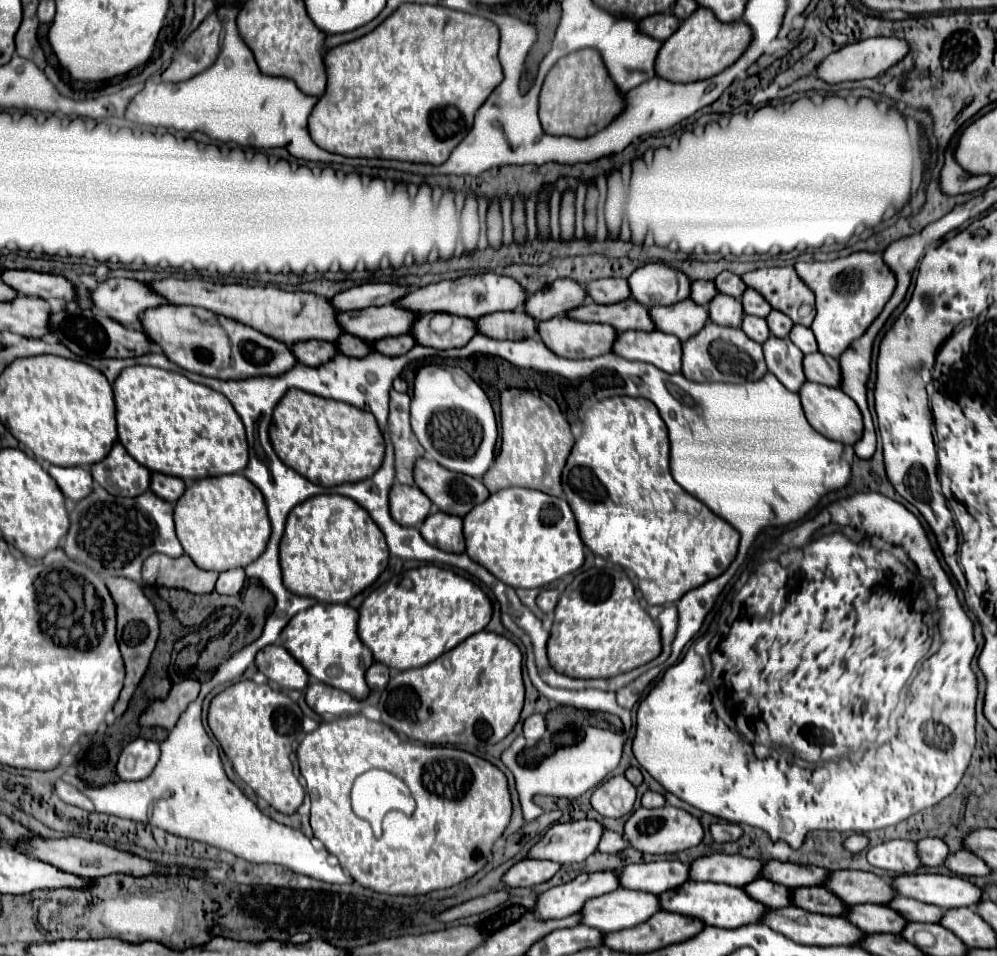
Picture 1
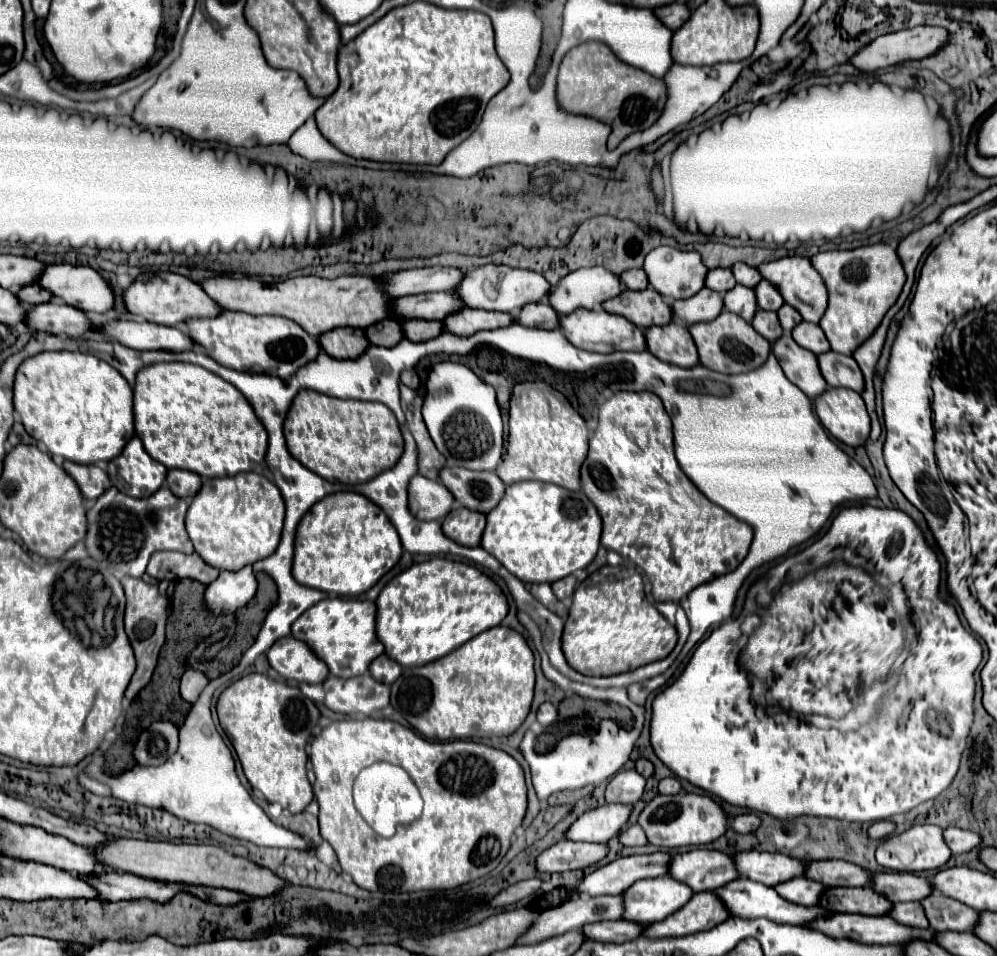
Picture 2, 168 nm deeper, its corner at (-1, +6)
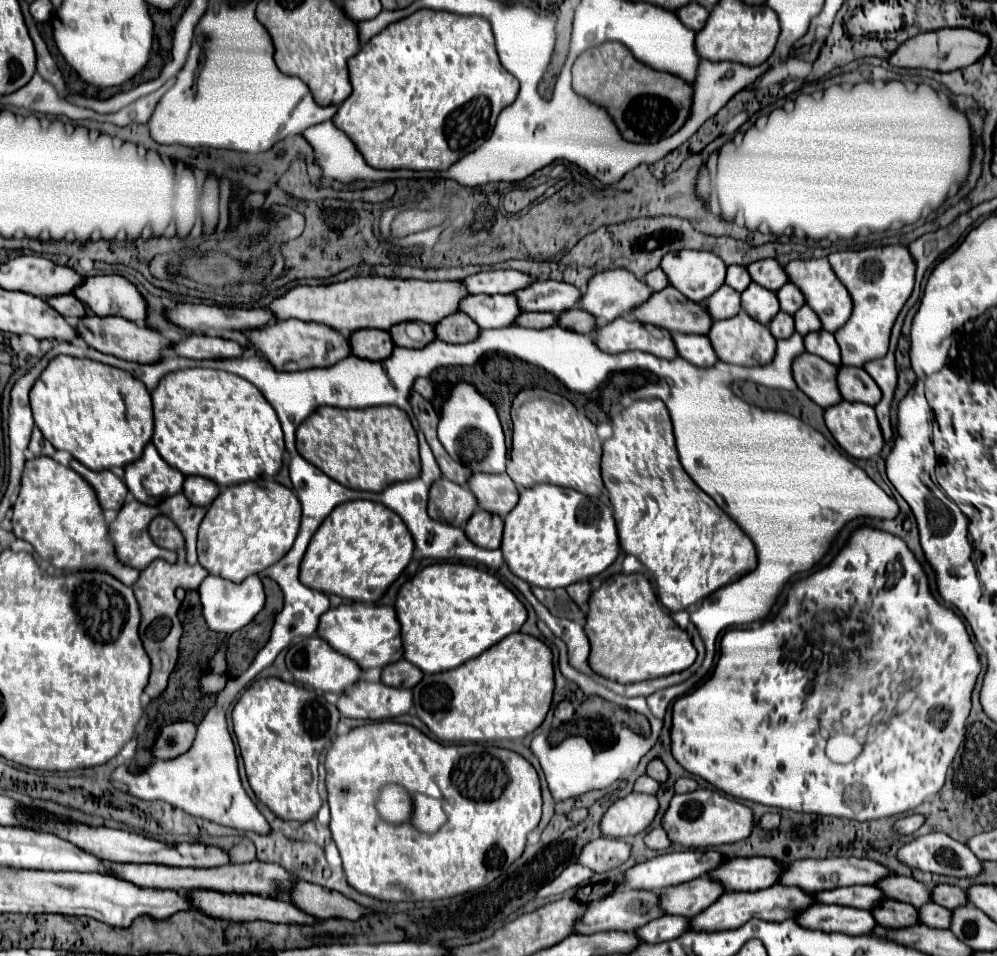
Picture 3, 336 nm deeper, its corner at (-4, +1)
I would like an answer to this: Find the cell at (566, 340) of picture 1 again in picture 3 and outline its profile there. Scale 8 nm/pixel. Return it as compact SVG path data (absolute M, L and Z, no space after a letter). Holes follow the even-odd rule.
M619 318L609 324L599 324L593 332L593 342L607 354L619 354L625 350L643 350L657 358L675 358L675 346L671 334L657 326L639 324L631 318Z

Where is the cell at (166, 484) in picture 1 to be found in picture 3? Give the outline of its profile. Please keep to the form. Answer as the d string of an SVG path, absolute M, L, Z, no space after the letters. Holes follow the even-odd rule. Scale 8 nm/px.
M187 476L183 482L183 494L195 506L209 506L215 500L215 496L219 494L219 488L215 482L207 480L203 476Z

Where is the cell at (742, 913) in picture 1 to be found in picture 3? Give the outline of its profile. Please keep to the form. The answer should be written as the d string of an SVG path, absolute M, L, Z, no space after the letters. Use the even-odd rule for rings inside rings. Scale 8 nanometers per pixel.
M811 904L811 908L807 908L807 914L801 912L799 916L795 916L795 922L807 930L843 932L843 934L853 934L853 936L867 934L877 926L869 910L835 906L835 904L831 906Z

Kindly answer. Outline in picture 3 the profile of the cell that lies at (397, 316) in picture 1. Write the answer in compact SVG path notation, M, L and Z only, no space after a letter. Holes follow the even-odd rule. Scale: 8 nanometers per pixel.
M501 294L467 296L467 300L459 304L459 312L467 312L467 316L471 316L471 320L475 320L475 324L479 324L479 328L483 330L511 326L513 320L521 314L521 310L517 308L517 300L511 294L507 296L501 296Z

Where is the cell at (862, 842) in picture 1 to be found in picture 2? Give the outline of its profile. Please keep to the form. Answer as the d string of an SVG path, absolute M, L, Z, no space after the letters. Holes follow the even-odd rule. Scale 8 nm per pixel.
M876 821L876 823L868 829L868 835L870 835L872 839L884 839L884 837L892 835L894 829L896 829L894 821Z

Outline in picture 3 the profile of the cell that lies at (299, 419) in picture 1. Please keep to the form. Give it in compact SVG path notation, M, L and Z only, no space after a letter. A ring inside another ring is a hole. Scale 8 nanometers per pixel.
M373 406L363 410L317 408L297 428L299 454L335 482L353 490L381 492L399 480L419 474L419 444L409 416L395 406Z

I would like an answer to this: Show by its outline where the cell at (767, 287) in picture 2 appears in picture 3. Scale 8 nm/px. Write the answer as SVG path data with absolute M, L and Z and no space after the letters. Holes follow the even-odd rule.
M787 282L783 288L779 288L777 292L777 298L779 298L779 306L783 312L787 314L795 314L805 302L803 302L803 294L799 292L799 288L791 282Z

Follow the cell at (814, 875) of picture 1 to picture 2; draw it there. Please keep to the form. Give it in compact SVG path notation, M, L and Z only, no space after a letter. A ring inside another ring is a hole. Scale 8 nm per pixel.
M810 861L806 877L828 887L866 887L870 885L870 875L868 869L848 861Z

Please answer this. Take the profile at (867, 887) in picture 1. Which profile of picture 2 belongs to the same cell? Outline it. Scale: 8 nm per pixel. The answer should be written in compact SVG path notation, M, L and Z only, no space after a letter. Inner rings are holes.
M882 873L876 877L872 889L888 895L888 899L898 901L922 901L934 893L932 883L914 873Z

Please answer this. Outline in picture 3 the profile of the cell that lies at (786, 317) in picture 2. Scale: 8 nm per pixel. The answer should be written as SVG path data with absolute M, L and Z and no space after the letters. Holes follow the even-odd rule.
M809 306L799 308L799 312L795 312L793 318L795 318L795 330L797 330L801 336L805 336L805 334L815 332L815 330L821 328L821 322L819 322L817 314L811 312Z

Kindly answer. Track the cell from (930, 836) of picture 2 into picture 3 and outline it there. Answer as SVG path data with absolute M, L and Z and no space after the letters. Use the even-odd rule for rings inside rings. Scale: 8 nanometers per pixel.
M929 832L925 836L919 836L919 838L903 844L897 852L897 860L911 870L957 876L957 878L967 878L967 876L975 876L981 872L981 860L975 858L975 854L965 844L953 840L945 832Z

